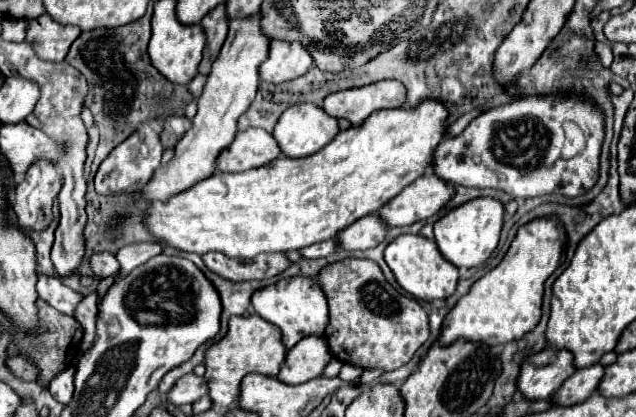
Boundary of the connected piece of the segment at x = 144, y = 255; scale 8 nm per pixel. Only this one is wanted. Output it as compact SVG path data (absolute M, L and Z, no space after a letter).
M131 243L131 245L125 245L121 247L115 257L119 259L120 263L120 275L116 279L123 279L131 269L139 267L141 263L149 261L153 255L159 255L163 251L163 245L159 243Z

